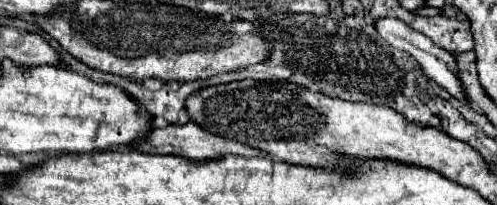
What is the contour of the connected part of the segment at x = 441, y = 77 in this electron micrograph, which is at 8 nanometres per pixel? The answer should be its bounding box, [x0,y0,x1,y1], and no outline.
[375,17,467,105]

